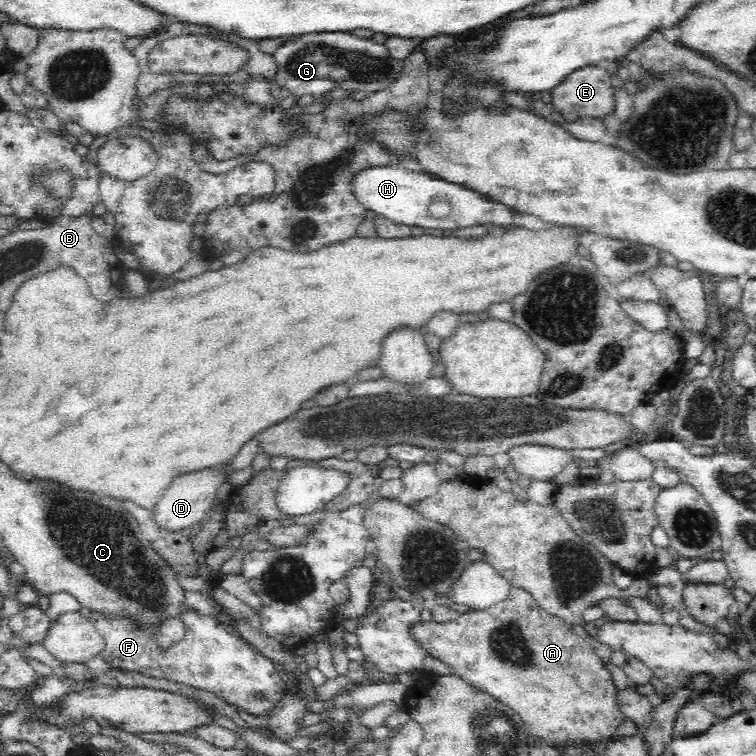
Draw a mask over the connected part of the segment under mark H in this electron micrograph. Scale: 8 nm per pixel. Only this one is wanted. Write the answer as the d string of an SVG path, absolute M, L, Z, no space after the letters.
M387 165L361 168L358 174L352 176L350 189L354 193L354 198L365 209L373 210L396 224L450 231L484 222L495 222L503 228L514 226L510 213L513 210L506 205L492 202L480 193L430 176L428 173L416 174Z

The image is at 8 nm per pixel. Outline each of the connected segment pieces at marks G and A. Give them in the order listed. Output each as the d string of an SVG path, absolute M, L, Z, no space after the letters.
M321 32L299 35L298 40L292 39L280 42L273 53L276 63L276 74L272 78L267 76L250 76L244 82L244 96L250 101L266 106L270 99L270 92L274 88L284 86L290 95L298 97L309 94L315 97L324 96L336 87L345 91L365 92L371 94L388 86L392 80L400 76L402 63L388 55L384 44L372 41L372 38L360 38L344 32Z
M512 586L504 600L484 610L462 613L456 621L420 621L411 631L420 647L451 667L451 674L461 676L519 714L531 739L543 739L549 746L565 741L600 742L604 738L610 740L626 720L617 705L617 688L612 675L590 644L574 632L571 623L545 611L524 588Z

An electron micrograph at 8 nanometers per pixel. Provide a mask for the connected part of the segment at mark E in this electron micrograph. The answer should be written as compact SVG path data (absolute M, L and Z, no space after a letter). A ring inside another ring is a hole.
M596 65L582 66L571 72L552 90L552 104L554 114L562 114L565 123L574 122L580 117L600 117L614 113L614 87L611 86L608 71Z

